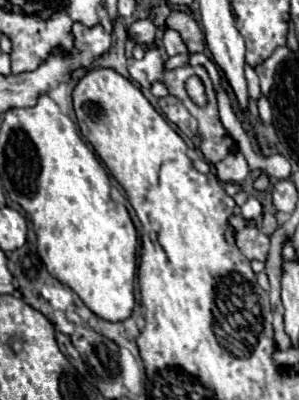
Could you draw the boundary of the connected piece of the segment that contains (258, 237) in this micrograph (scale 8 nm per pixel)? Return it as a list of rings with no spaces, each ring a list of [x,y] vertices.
[[[231,216],[229,224],[237,230],[237,246],[249,260],[267,262],[269,256],[269,238],[265,234],[257,234],[257,228],[247,226],[241,216]]]

